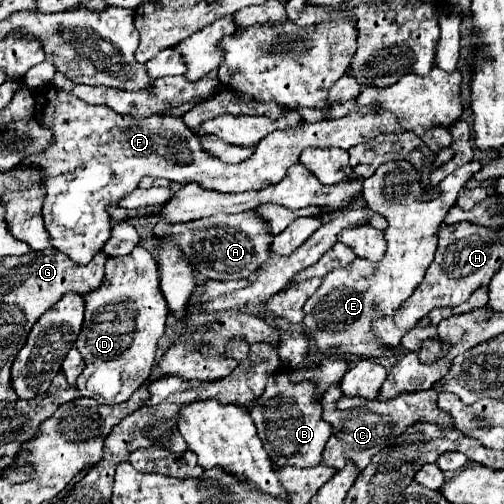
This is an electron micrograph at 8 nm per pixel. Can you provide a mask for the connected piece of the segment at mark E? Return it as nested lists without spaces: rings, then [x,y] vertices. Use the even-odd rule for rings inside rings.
[[[396,159],[382,163],[376,173],[364,179],[362,199],[366,207],[384,215],[388,221],[386,227],[386,253],[380,263],[372,263],[370,259],[356,257],[348,267],[336,267],[328,275],[322,277],[322,285],[316,295],[308,299],[304,305],[304,321],[302,325],[308,329],[308,335],[316,341],[316,349],[322,355],[340,355],[352,353],[360,357],[388,357],[390,349],[384,349],[374,339],[370,331],[370,321],[380,315],[390,315],[400,307],[404,299],[408,299],[414,289],[420,285],[428,265],[434,259],[436,251],[436,231],[442,225],[448,209],[454,205],[464,183],[482,169],[480,161],[466,163],[458,167],[454,173],[446,175],[434,189],[420,183],[420,171],[412,167],[406,159]],[[430,191],[436,191],[432,199],[422,199]]]

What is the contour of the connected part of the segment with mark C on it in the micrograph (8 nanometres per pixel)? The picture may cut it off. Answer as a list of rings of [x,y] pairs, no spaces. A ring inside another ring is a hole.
[[[336,385],[336,387],[330,387],[328,395],[324,395],[324,399],[322,399],[324,413],[338,415],[338,417],[330,419],[336,429],[332,431],[332,437],[326,443],[326,449],[322,451],[322,463],[326,467],[340,469],[340,467],[344,467],[344,463],[348,463],[348,459],[352,459],[352,463],[356,463],[358,471],[364,471],[370,465],[372,457],[380,449],[384,449],[386,445],[394,443],[396,437],[400,433],[404,433],[404,429],[408,425],[412,425],[412,423],[416,423],[420,419],[438,423],[442,427],[452,427],[450,417],[444,411],[440,411],[438,405],[436,405],[438,393],[434,389],[428,389],[428,391],[410,391],[410,393],[394,397],[394,399],[386,399],[386,401],[374,399],[374,401],[368,401],[366,405],[362,405],[358,409],[346,409],[346,411],[340,411],[336,407],[336,403],[338,403],[340,397],[342,397],[342,391],[340,391],[340,385]],[[344,413],[348,413],[348,419],[346,419]],[[342,415],[344,415],[344,419],[342,419]]]

